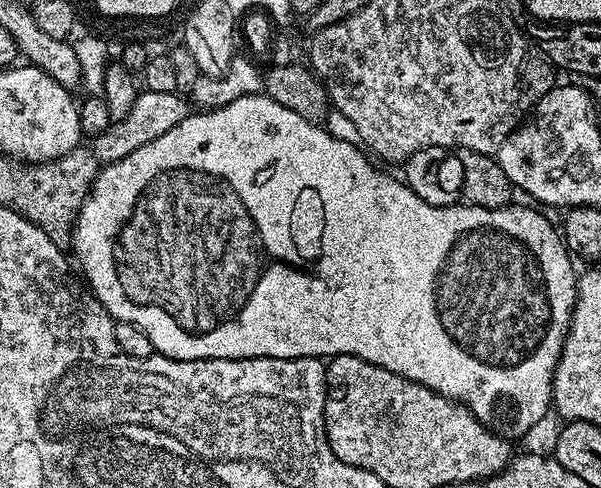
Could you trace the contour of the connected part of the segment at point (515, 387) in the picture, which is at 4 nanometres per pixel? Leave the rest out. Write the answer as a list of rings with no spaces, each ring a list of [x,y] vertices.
[[[266,95],[243,97],[219,108],[197,112],[177,123],[173,131],[165,131],[161,139],[137,147],[133,155],[104,164],[79,210],[73,241],[75,237],[79,244],[75,249],[79,265],[87,269],[81,277],[109,316],[141,327],[149,335],[155,353],[175,361],[250,357],[330,359],[353,355],[383,365],[405,379],[438,391],[442,397],[466,405],[488,427],[494,426],[503,409],[499,401],[511,404],[511,417],[521,432],[527,433],[542,423],[547,409],[549,413],[553,405],[551,388],[555,368],[575,309],[577,269],[571,266],[573,257],[560,230],[554,229],[550,219],[538,213],[538,208],[522,209],[518,203],[505,209],[486,209],[466,203],[433,207],[425,199],[417,199],[415,192],[398,176],[390,177],[374,169],[372,158],[360,146],[334,138],[322,124],[306,121]]]

